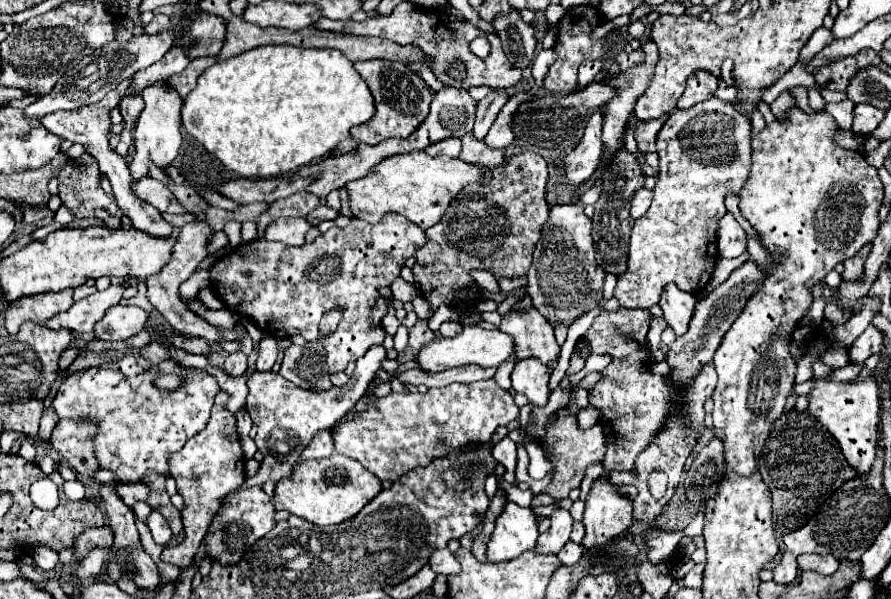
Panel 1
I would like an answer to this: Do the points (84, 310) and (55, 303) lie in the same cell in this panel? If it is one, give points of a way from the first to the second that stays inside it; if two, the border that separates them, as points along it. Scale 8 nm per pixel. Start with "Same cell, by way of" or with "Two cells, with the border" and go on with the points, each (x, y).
Two cells, with the border (44, 325), (54, 316), (68, 310), (75, 302)

